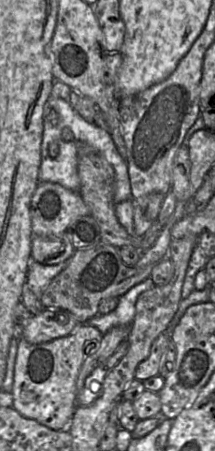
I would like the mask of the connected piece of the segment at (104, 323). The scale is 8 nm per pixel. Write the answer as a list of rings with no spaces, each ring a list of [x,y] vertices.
[[[148,277],[144,281],[133,286],[125,294],[120,296],[118,305],[112,312],[110,312],[106,315],[98,315],[97,314],[95,317],[89,319],[86,323],[81,323],[81,324],[89,324],[93,327],[96,327],[98,330],[100,330],[100,332],[102,334],[105,334],[110,329],[112,329],[113,327],[116,327],[116,326],[121,326],[121,325],[131,326],[134,321],[134,318],[135,318],[136,302],[137,302],[139,295],[141,295],[143,292],[145,292],[147,290],[150,290],[154,286],[155,286],[155,284],[154,284],[153,280],[151,279],[151,277]]]

